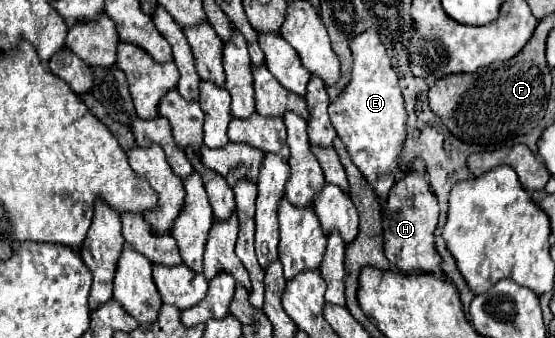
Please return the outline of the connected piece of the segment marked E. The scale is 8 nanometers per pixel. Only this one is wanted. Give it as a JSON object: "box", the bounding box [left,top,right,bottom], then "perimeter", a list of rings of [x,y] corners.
{"box":[330,30,406,202],"perimeter":[[[374,30],[358,34],[352,42],[352,80],[348,88],[330,104],[330,122],[346,146],[352,162],[358,166],[374,194],[386,202],[390,188],[398,180],[398,158],[406,138],[406,120],[398,74],[392,70],[386,50]]]}

